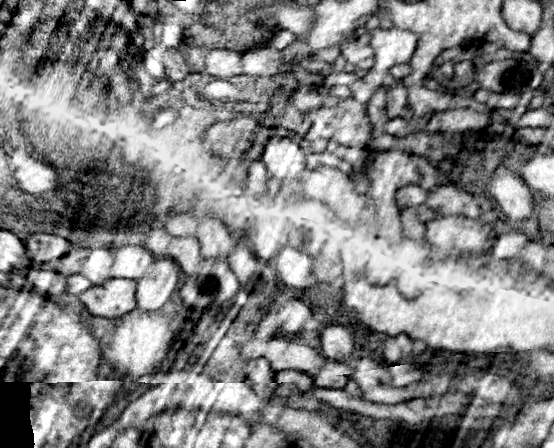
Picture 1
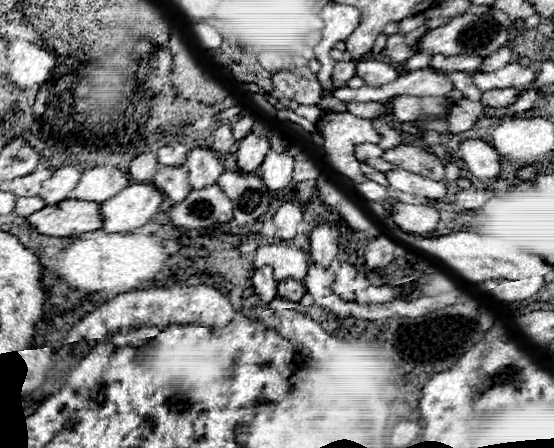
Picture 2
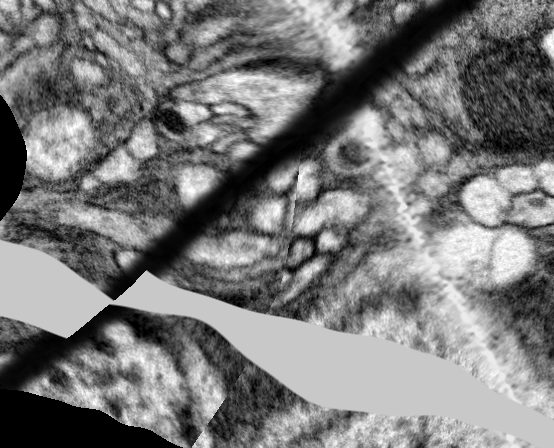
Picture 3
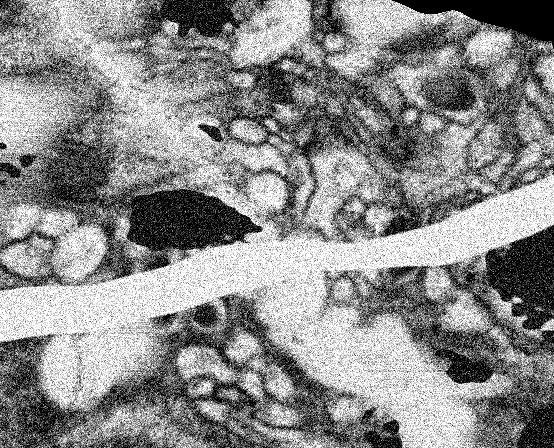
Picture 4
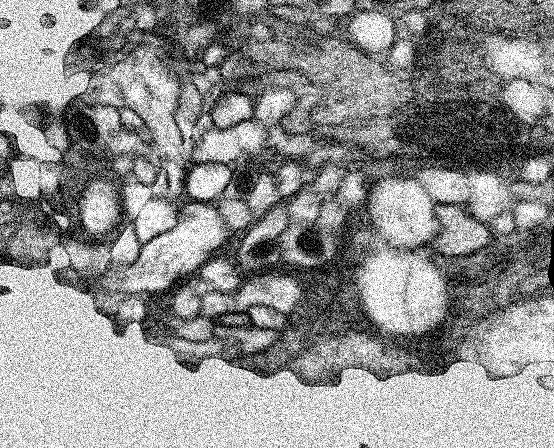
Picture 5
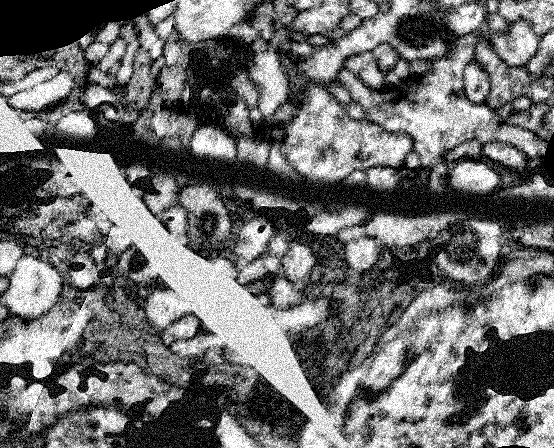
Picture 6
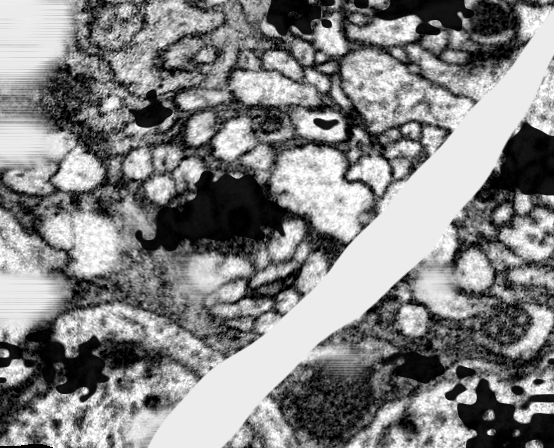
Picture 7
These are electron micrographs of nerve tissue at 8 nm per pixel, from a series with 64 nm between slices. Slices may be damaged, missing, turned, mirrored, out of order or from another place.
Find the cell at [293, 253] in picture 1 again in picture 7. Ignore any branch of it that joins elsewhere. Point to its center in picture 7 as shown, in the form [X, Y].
[233, 141]

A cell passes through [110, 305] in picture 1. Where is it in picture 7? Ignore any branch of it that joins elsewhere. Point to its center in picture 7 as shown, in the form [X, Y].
[35, 181]

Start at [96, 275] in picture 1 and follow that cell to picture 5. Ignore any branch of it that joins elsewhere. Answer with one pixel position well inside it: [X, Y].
[489, 195]

